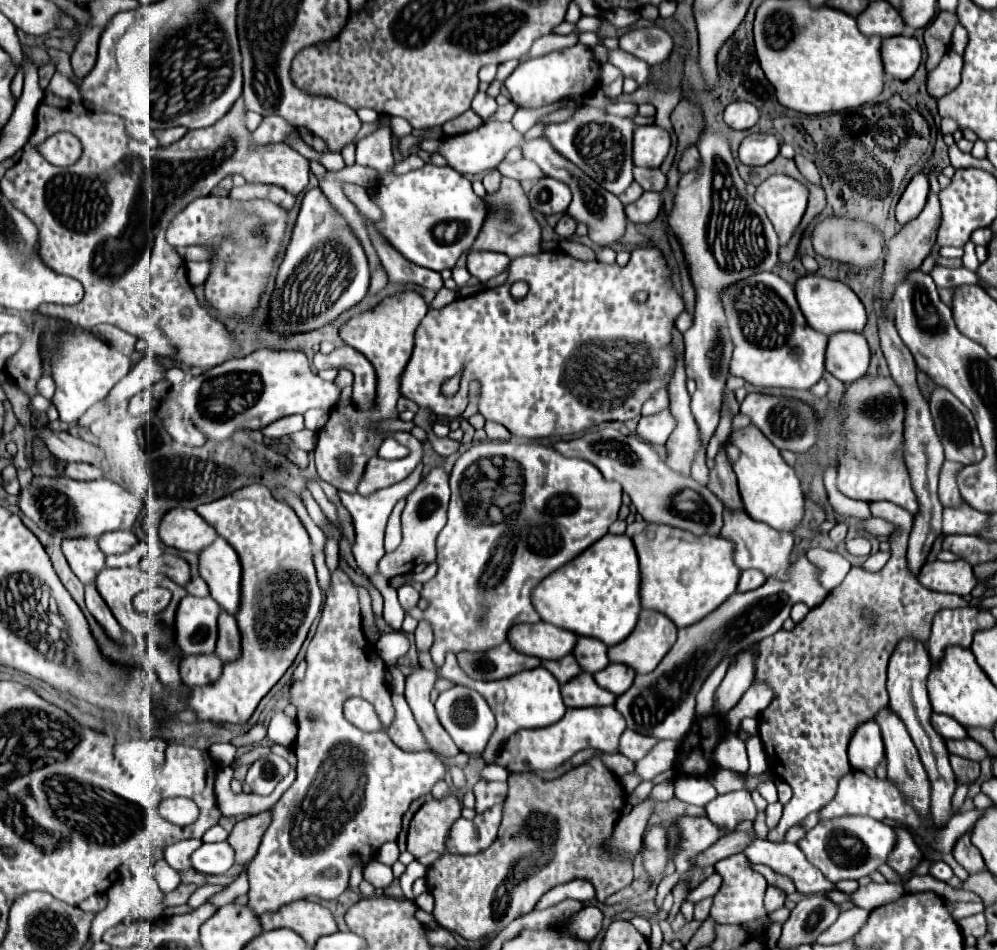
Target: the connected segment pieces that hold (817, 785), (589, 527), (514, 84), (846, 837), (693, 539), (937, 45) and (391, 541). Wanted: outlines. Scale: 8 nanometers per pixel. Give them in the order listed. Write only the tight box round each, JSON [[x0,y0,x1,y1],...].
[[754,502,968,842],[420,442,622,668],[504,42,600,108],[798,816,896,882],[634,524,740,628],[924,12,958,72],[384,500,404,552]]

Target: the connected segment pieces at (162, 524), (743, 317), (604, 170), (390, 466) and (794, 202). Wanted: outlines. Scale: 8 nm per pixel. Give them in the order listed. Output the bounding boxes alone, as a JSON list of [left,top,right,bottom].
[[158,508,218,552],[722,272,828,388],[544,106,634,196],[358,432,424,496],[754,174,808,244]]

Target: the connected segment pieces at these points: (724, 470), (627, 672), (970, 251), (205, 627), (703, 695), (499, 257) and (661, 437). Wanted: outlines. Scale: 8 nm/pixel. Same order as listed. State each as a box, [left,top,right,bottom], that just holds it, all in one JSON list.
[[708,448,744,512],[594,664,636,696],[962,241,980,272],[176,596,220,654],[696,658,728,716],[466,250,510,282],[636,410,676,446]]

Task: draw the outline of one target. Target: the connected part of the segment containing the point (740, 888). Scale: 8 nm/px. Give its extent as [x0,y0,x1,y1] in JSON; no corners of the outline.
[710,854,766,924]

